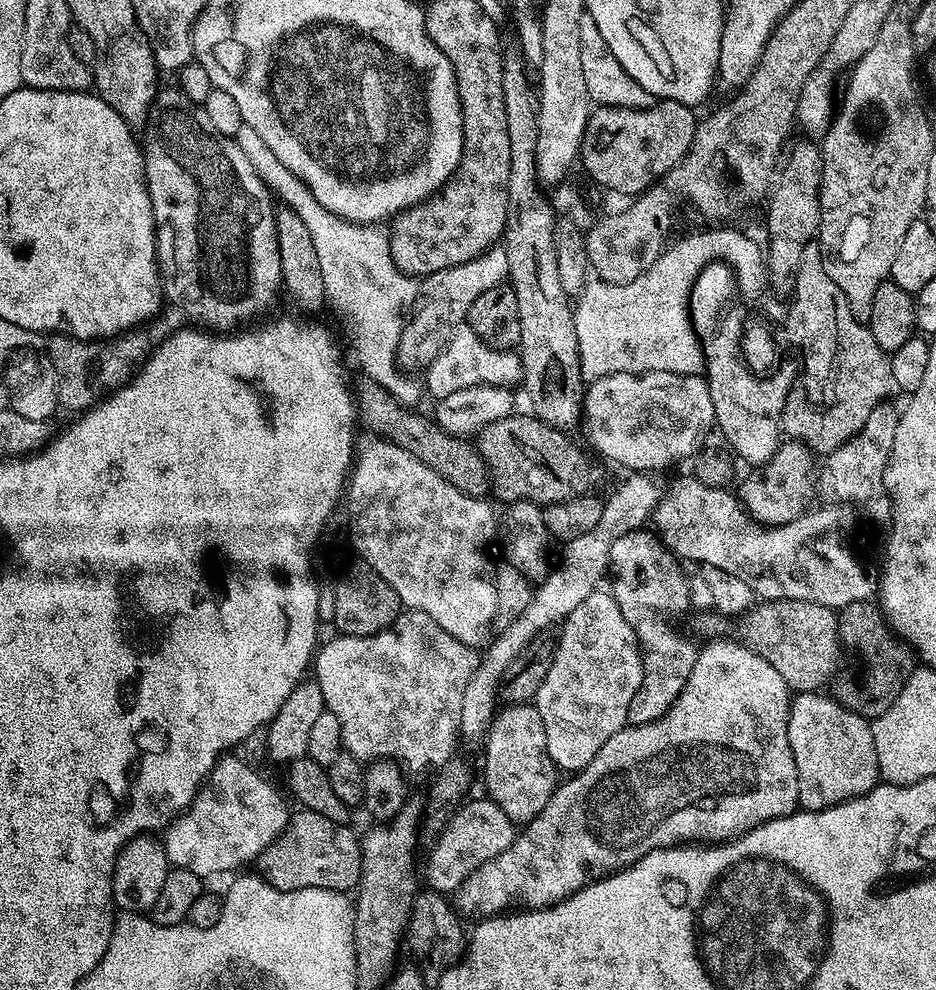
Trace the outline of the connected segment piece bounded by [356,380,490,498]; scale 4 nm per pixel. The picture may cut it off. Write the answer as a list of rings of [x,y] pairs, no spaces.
[[[368,380],[365,383],[356,394],[358,416],[363,427],[365,424],[368,429],[376,433],[373,435],[405,448],[467,495],[483,498],[489,495],[487,493],[490,492],[488,467],[480,457],[480,451],[477,450],[475,443],[442,431],[431,415],[423,416],[422,413],[416,412],[420,410],[413,410],[411,407],[399,404],[385,388],[375,382]]]

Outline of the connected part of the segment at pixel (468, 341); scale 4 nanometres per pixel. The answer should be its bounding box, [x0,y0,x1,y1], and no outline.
[426,326,522,401]

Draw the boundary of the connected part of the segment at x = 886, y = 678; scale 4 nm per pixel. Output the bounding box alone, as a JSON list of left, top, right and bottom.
[835,600,918,718]

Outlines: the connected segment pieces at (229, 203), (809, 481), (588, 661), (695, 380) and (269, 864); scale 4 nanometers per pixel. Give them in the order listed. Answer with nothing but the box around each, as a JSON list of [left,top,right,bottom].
[[142,86,284,330],[740,439,818,525],[534,590,644,774],[582,372,717,474],[258,810,362,893]]

